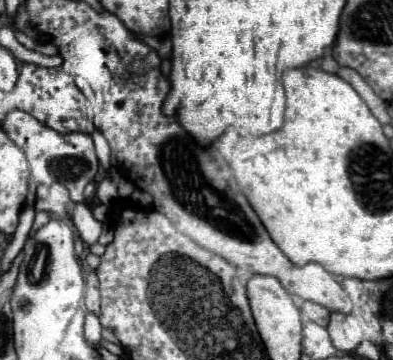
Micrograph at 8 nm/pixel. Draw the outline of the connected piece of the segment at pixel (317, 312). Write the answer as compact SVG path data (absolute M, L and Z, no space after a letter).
M305 301L301 305L301 313L305 317L309 317L309 321L313 321L317 325L323 325L323 327L329 323L329 315L331 315L323 305L317 305L317 303L311 303L311 301Z

